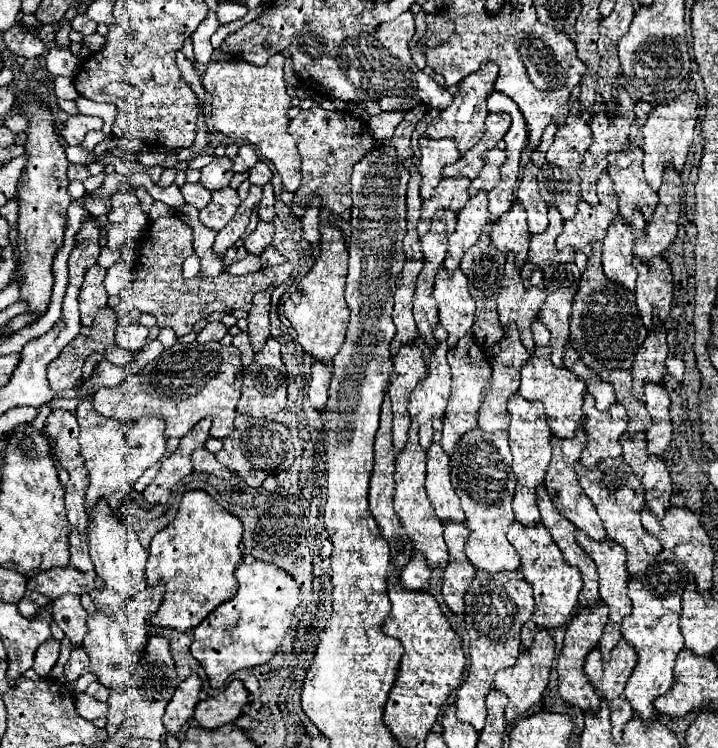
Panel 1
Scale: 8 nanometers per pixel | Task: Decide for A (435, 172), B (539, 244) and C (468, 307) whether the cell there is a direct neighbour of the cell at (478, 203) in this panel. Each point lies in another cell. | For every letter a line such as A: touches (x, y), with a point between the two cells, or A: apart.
A: apart
B: apart
C: touches (450, 271)

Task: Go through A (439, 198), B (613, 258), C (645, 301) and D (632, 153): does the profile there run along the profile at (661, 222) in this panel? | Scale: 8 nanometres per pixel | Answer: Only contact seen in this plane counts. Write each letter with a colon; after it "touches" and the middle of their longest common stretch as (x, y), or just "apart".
A: apart
B: touches (633, 248)
C: touches (648, 260)
D: touches (655, 207)

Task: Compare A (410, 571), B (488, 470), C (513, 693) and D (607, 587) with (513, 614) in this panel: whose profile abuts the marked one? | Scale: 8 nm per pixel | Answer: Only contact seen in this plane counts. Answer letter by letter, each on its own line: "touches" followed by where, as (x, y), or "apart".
A: apart
B: touches (496, 573)
C: touches (505, 668)
D: apart

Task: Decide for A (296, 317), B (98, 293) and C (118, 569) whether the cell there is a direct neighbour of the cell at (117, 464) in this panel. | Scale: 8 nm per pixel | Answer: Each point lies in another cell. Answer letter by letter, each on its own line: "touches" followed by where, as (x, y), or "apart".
A: apart
B: apart
C: touches (107, 504)

